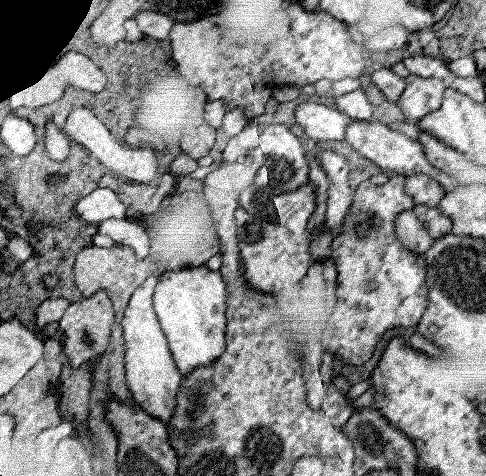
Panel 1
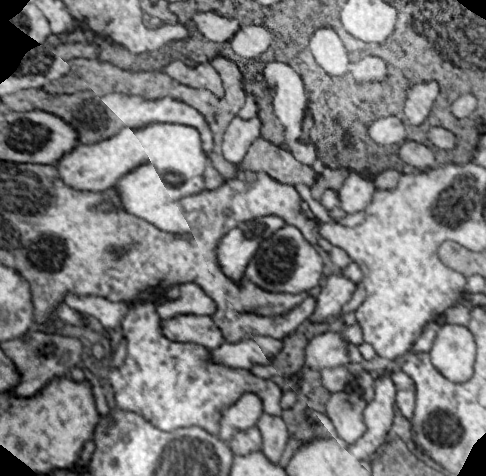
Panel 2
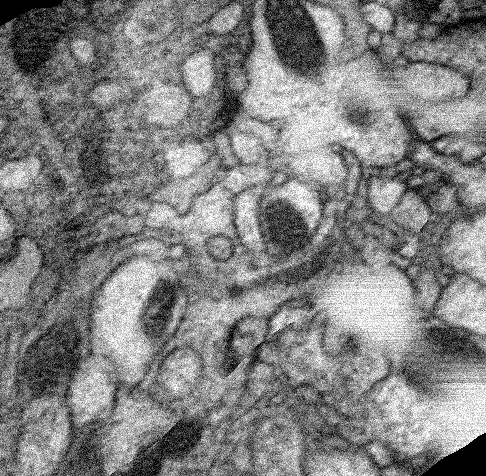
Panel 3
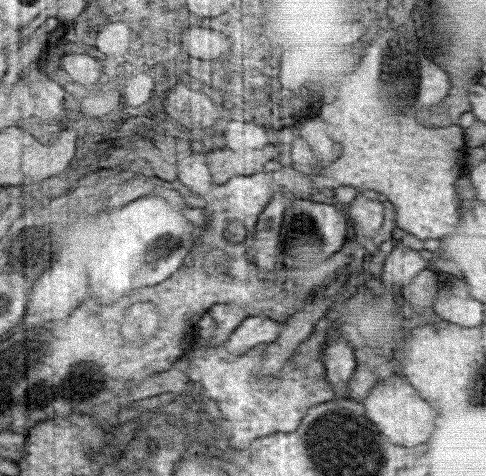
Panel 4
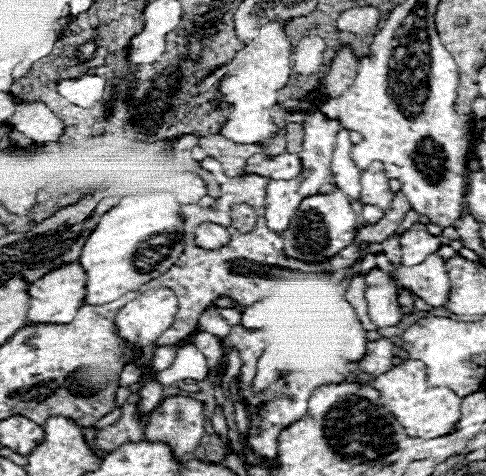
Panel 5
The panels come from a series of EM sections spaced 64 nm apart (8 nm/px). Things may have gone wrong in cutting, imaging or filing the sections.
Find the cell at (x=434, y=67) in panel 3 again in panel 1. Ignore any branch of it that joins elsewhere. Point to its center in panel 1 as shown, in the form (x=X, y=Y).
(x=346, y=0)

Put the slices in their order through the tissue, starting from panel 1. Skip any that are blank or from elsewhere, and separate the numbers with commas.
1, 2, 4, 3, 5

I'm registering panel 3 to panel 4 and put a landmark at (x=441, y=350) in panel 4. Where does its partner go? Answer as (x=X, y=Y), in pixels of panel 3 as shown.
(x=482, y=234)

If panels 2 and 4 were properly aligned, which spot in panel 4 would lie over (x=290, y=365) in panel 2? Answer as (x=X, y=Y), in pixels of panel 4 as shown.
(x=381, y=306)

